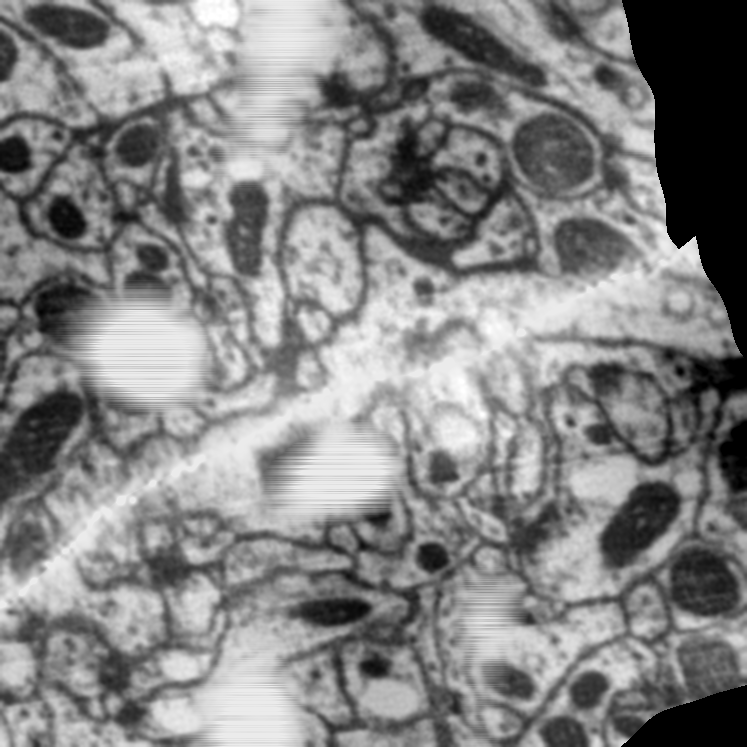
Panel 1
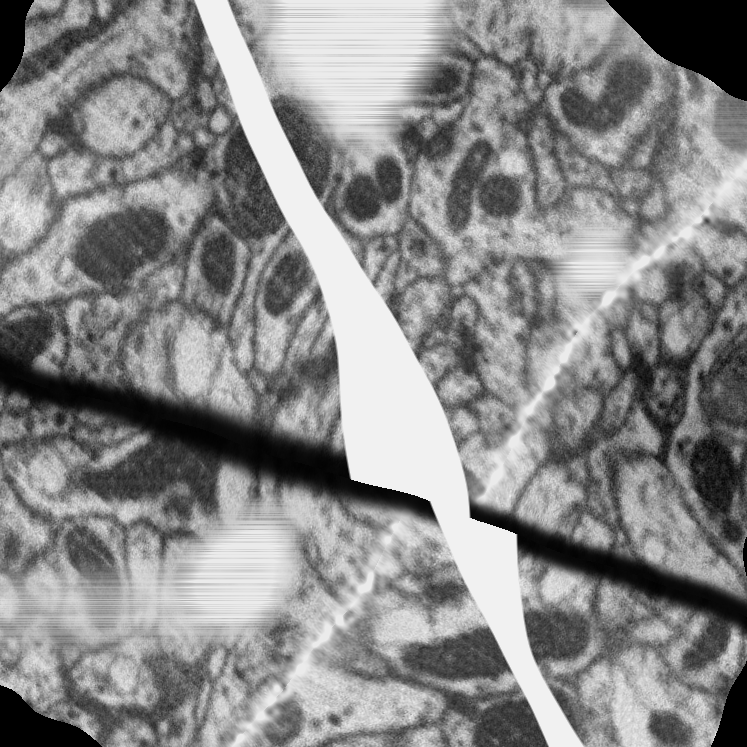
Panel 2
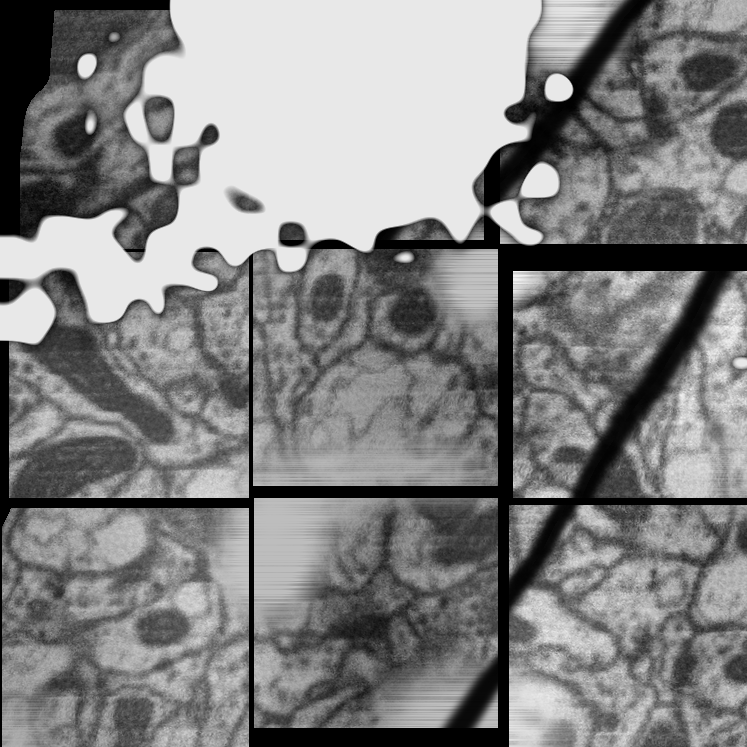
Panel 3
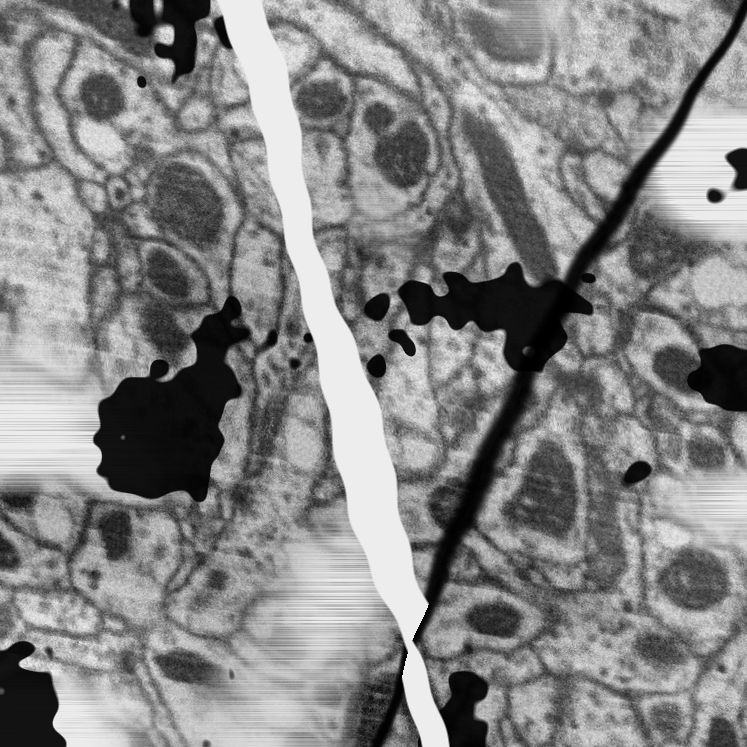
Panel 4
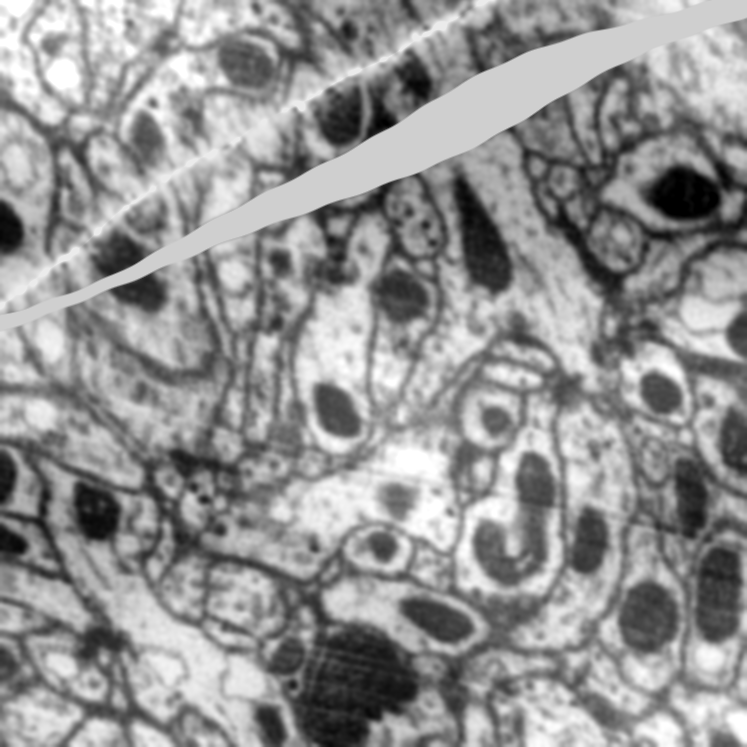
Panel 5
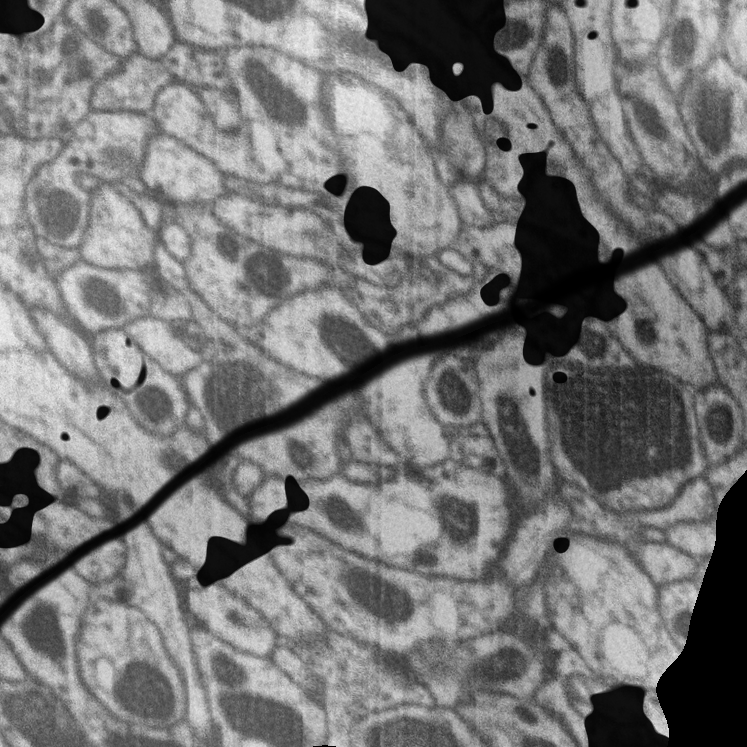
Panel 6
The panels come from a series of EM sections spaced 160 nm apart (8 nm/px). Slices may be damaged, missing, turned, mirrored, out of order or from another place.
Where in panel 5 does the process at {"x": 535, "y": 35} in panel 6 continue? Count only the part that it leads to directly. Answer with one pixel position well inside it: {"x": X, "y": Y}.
{"x": 1, "y": 478}

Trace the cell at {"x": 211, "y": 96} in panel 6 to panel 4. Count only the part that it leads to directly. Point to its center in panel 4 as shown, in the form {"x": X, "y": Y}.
{"x": 169, "y": 274}

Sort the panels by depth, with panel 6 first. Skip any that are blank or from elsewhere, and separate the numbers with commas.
6, 5, 4, 3, 2, 1

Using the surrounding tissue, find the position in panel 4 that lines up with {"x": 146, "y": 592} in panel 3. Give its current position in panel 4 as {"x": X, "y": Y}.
{"x": 699, "y": 334}

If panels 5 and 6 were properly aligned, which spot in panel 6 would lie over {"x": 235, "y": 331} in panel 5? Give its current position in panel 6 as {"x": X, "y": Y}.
{"x": 312, "y": 242}

